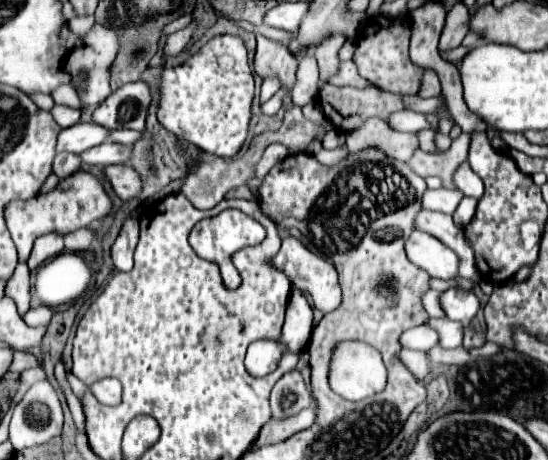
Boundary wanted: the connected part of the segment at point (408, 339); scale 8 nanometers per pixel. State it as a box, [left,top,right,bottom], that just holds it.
[402,325,438,351]

